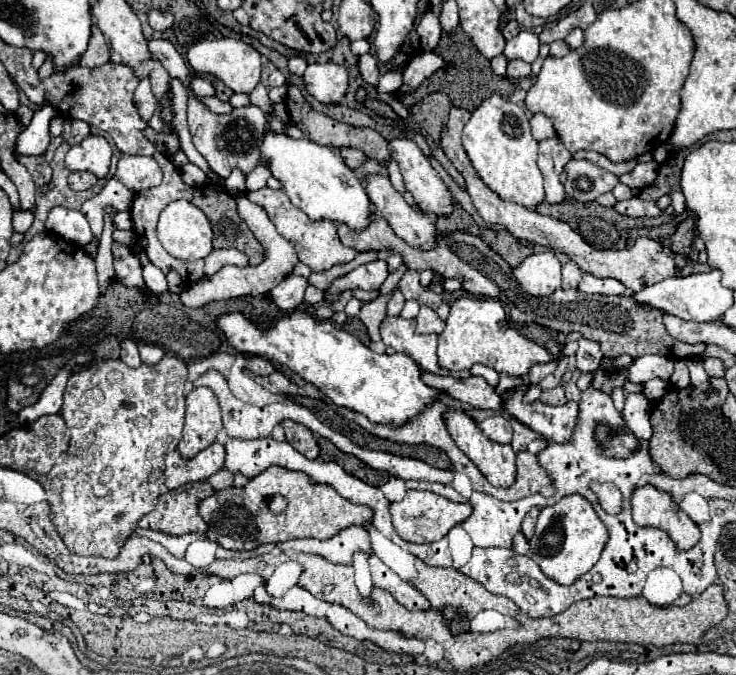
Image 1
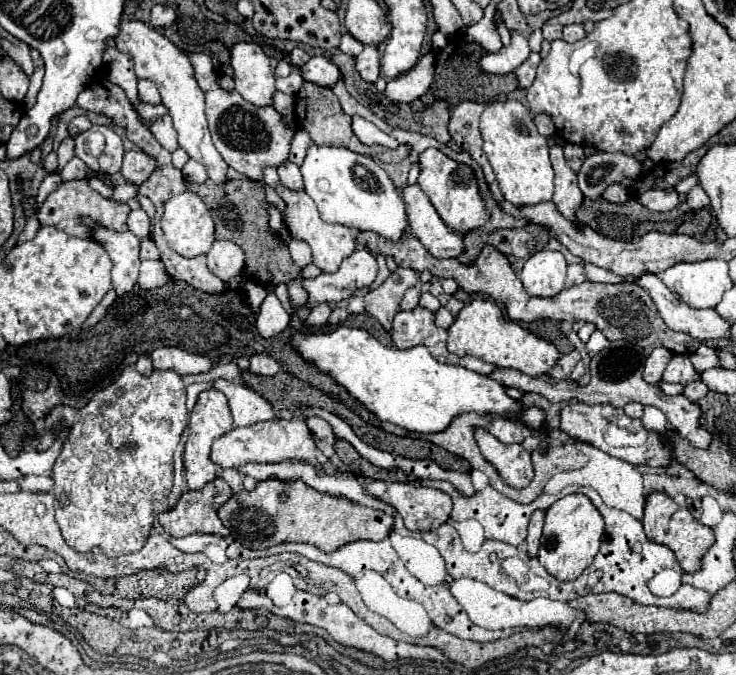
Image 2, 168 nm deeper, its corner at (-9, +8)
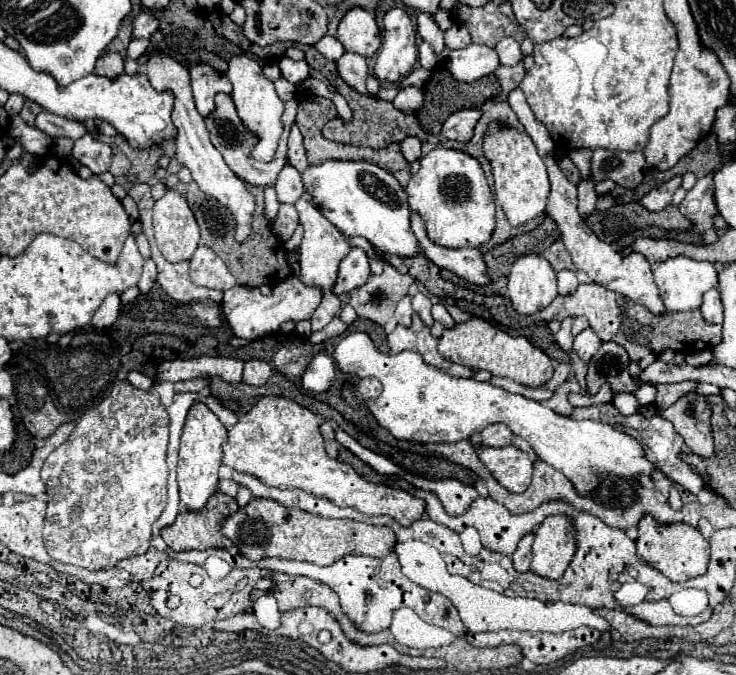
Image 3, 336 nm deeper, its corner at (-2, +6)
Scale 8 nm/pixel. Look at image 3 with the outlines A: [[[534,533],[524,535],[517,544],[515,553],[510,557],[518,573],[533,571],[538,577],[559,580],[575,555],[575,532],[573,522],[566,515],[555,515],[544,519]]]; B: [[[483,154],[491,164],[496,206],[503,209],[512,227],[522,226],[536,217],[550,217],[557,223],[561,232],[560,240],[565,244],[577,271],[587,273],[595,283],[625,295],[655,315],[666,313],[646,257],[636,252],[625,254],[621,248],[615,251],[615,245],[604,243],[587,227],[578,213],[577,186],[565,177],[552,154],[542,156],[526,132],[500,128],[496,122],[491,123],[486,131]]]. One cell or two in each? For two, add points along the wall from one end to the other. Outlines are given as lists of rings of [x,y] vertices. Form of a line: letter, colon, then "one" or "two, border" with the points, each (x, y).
A: two, border (534, 533), (531, 546), (530, 569)
B: two, border (544, 156), (543, 161), (549, 181), (549, 194), (543, 212), (544, 215)

